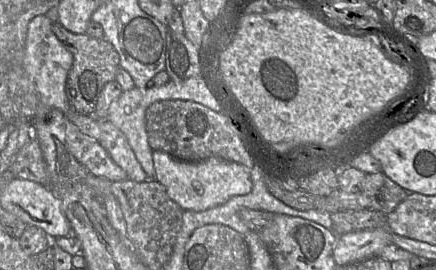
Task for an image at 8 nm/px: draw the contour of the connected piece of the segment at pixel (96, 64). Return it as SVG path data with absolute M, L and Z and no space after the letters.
M54 22L52 31L72 53L73 63L69 70L65 92L71 111L78 115L94 116L97 101L104 86L115 80L120 67L119 54L111 43L104 39L96 39L87 34L75 34L64 28L59 22Z

